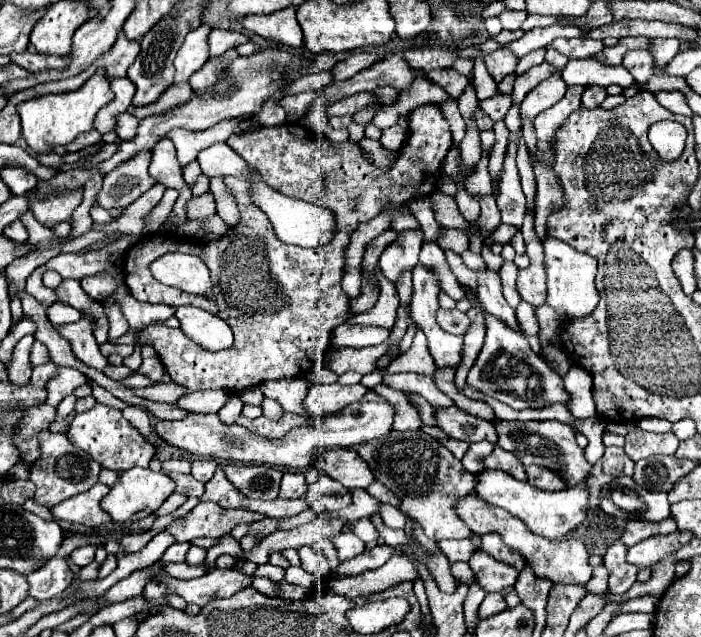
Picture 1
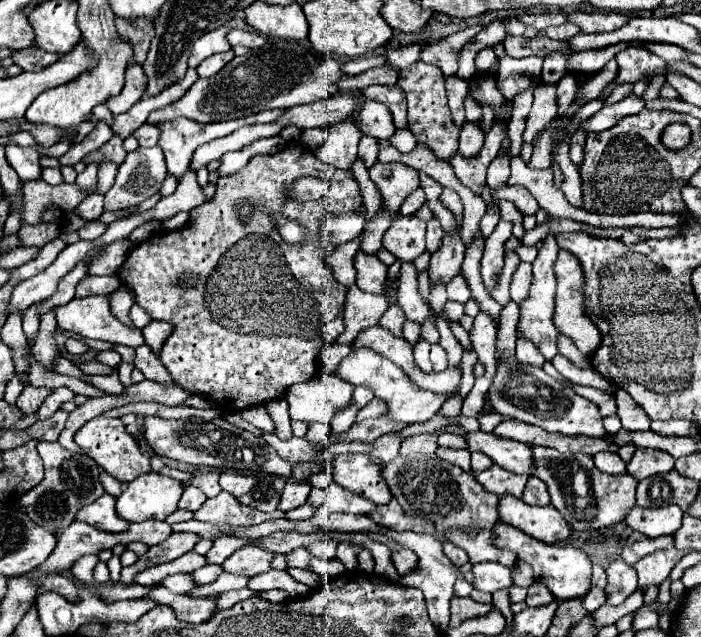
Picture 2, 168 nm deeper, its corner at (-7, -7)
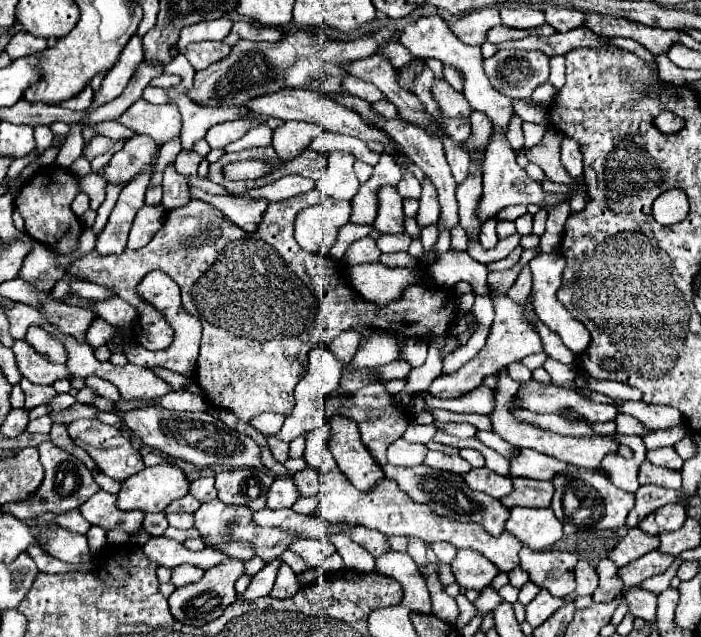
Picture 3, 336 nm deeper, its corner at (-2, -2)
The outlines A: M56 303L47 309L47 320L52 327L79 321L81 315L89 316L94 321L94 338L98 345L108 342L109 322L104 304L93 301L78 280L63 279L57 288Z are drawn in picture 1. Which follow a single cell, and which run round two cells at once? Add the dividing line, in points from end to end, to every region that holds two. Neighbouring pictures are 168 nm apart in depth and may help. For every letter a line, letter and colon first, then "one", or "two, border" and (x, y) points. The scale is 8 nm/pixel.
A: two, border (56, 302), (59, 301), (74, 307), (82, 314)

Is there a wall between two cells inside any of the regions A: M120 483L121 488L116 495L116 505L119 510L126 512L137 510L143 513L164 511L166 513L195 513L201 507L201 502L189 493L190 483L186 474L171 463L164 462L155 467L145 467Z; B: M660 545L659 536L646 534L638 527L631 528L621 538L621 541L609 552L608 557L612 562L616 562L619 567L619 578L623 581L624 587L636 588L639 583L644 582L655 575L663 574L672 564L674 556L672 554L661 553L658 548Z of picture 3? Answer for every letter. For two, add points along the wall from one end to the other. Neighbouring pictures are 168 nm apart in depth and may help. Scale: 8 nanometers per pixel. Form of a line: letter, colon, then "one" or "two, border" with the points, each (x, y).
A: two, border (188, 493), (175, 499), (165, 511)
B: two, border (657, 550), (648, 551), (619, 568)

